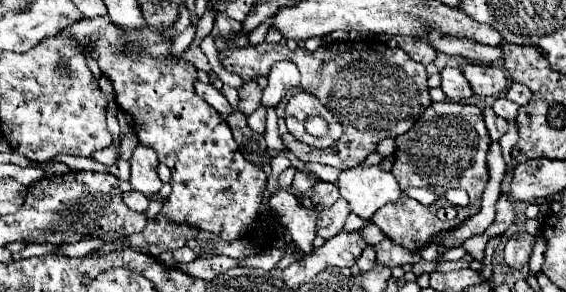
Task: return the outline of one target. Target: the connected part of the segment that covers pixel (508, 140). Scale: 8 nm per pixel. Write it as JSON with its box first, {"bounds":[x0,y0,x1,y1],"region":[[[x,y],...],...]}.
{"bounds":[499,120,517,172],"region":[[[509,120],[509,130],[507,134],[499,140],[501,148],[503,148],[503,156],[505,156],[505,162],[507,162],[507,172],[513,168],[513,158],[511,158],[511,148],[515,146],[517,142],[517,120]]]}

